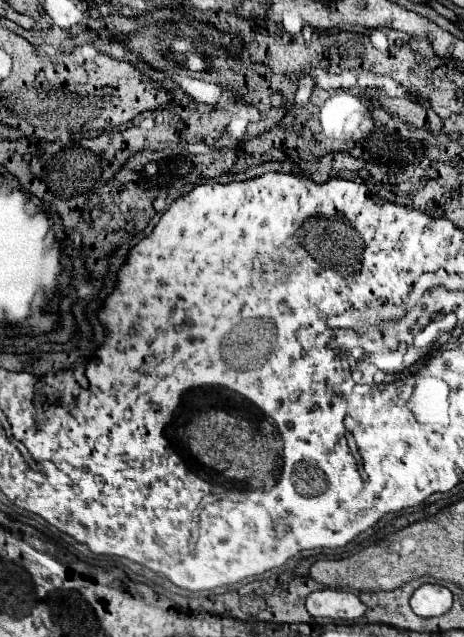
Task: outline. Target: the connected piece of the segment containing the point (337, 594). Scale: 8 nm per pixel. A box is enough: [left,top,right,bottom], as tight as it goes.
[306,588,368,620]

